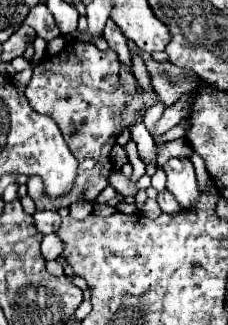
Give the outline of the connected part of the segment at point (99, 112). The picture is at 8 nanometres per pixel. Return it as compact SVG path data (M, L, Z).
M68 41L58 55L46 57L40 65L34 67L32 79L26 87L26 97L30 107L48 115L60 127L66 145L78 157L78 177L70 195L62 197L62 201L52 201L44 193L42 179L36 175L28 179L28 195L36 203L36 211L58 211L62 207L70 207L76 201L94 201L98 193L108 185L108 177L112 171L110 149L116 141L118 131L132 125L136 121L136 113L144 113L148 105L152 105L152 97L148 93L140 93L130 97L122 91L118 83L120 61L112 49L101 51L92 43Z

